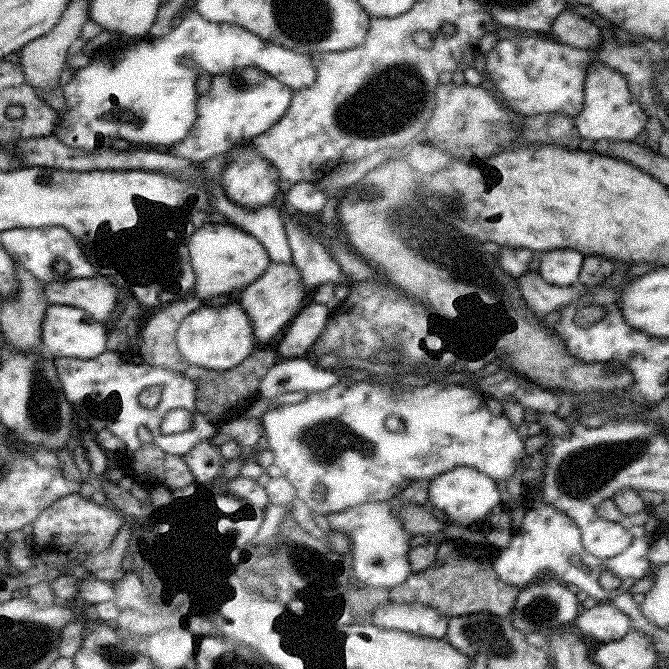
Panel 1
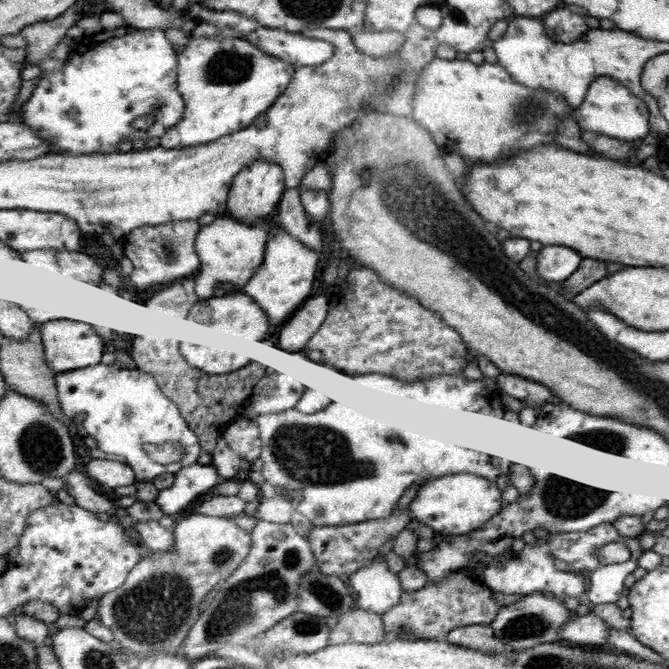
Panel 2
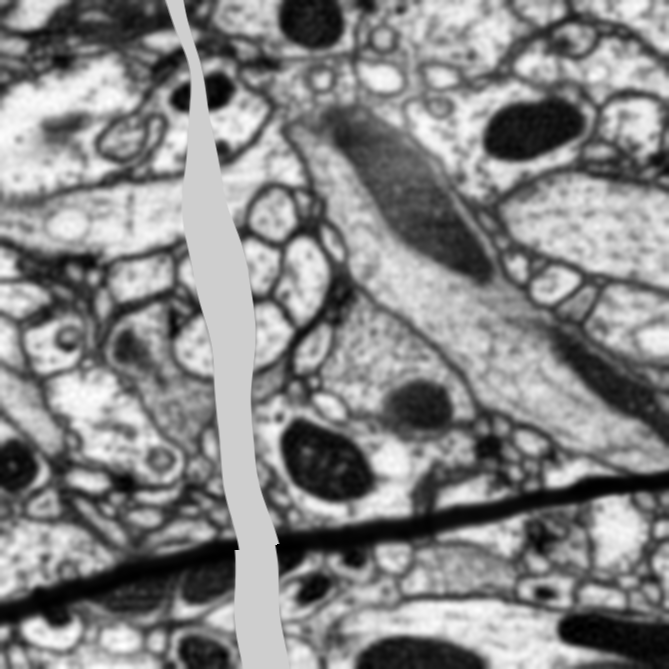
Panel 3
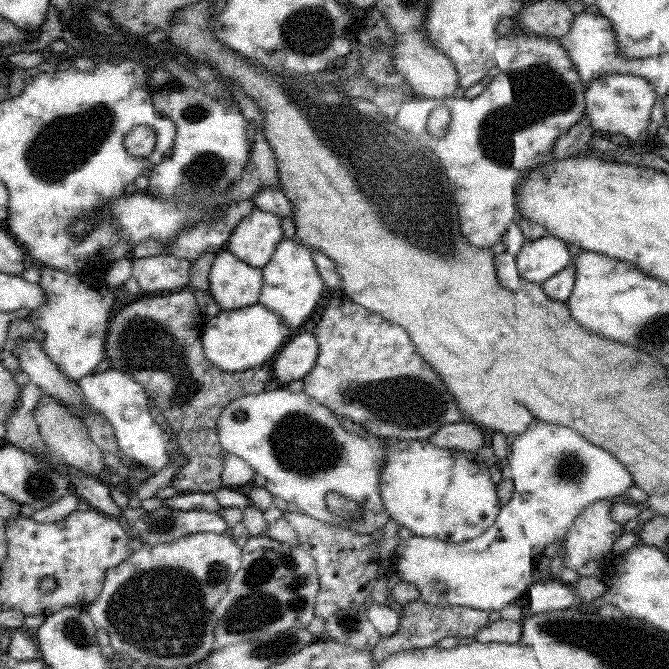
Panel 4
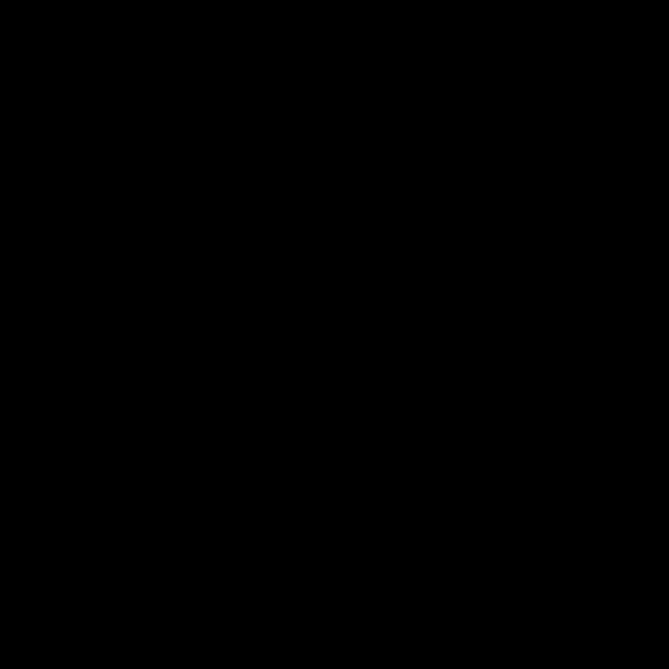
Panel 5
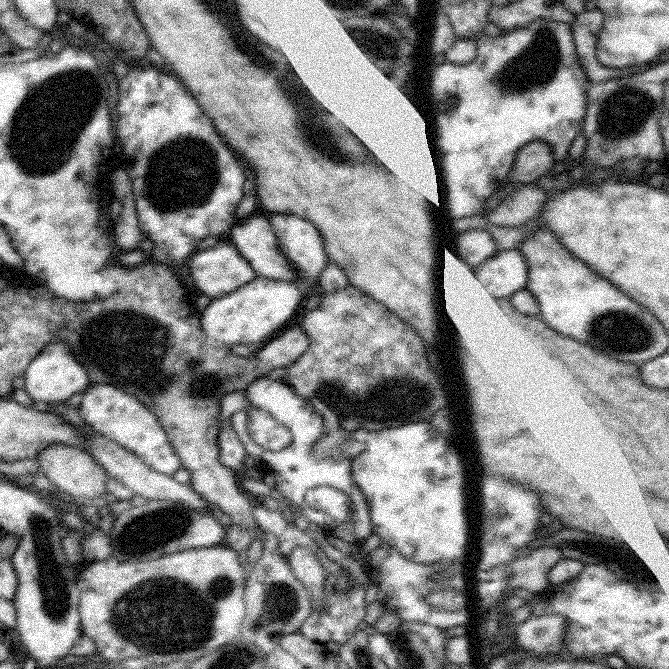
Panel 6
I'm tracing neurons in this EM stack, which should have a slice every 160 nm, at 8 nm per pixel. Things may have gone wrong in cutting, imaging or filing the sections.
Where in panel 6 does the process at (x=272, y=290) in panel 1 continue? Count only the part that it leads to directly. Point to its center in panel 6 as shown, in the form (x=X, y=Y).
(x=299, y=240)

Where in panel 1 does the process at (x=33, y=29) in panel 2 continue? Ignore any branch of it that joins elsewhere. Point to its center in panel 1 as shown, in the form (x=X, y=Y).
(x=44, y=61)

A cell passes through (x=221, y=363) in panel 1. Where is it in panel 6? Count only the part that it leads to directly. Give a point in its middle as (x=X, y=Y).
(x=250, y=315)

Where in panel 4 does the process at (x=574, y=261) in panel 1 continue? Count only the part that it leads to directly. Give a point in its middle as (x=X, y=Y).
(x=540, y=259)

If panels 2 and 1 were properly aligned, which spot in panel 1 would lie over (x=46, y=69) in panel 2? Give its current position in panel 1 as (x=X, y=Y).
(x=44, y=79)

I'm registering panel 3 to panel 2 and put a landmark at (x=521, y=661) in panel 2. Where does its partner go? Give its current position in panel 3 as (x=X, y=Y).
(x=558, y=630)

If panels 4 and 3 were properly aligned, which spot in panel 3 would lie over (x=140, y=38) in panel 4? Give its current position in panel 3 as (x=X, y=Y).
(x=123, y=30)

